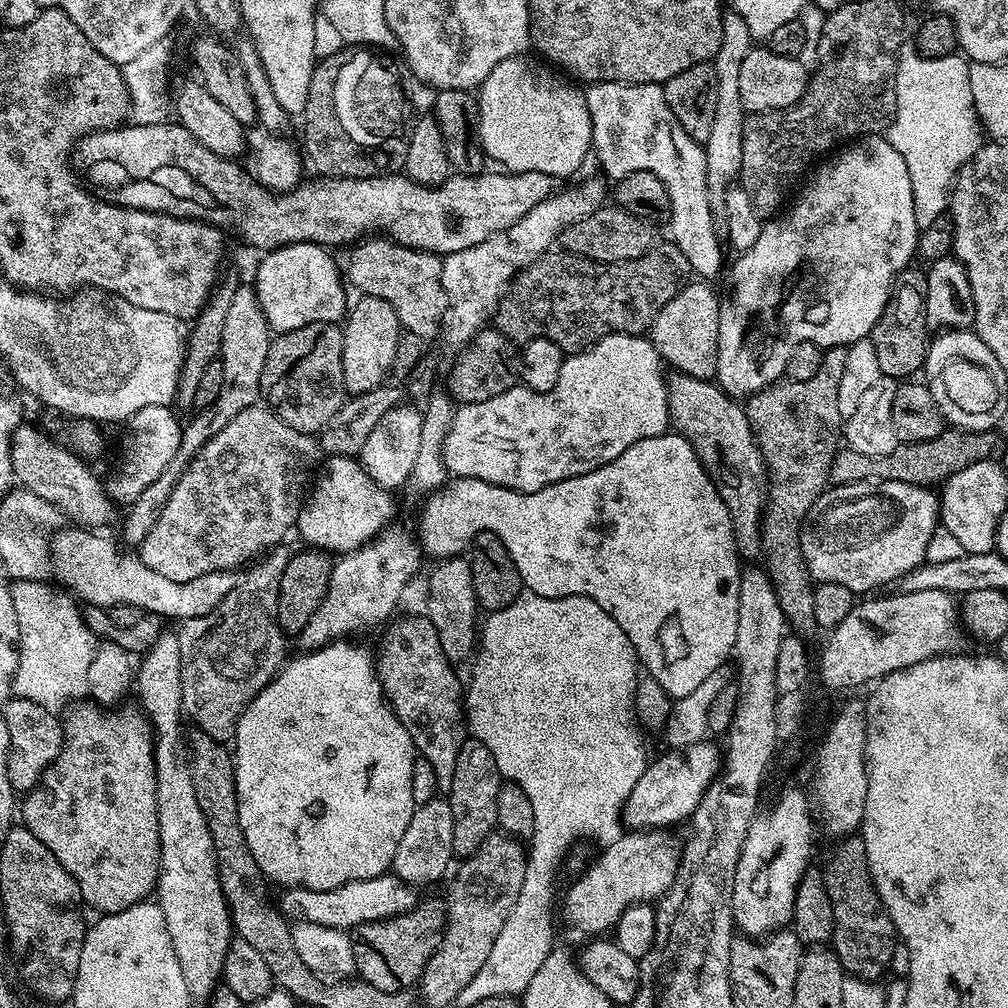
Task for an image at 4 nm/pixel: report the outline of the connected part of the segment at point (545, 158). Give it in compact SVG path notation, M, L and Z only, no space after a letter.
M521 54L498 62L480 85L480 147L485 157L496 163L493 165L508 172L541 172L553 178L568 176L578 171L584 159L590 156L592 123L588 98L581 89L579 92L575 88L577 85L571 79L565 78L547 63L531 60L530 57Z

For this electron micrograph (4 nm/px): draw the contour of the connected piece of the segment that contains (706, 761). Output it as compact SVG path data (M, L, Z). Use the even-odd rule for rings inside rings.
M709 742L692 744L683 753L678 750L671 751L652 764L645 767L642 778L634 782L634 790L630 792L630 798L624 804L622 813L623 823L628 823L632 830L662 830L666 824L676 824L679 820L687 821L693 810L700 805L700 800L706 794L706 790L713 784L722 771L722 752Z

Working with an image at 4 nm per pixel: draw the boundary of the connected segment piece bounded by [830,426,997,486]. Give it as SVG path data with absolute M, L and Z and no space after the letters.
M948 426L943 432L939 432L926 442L897 443L896 449L888 456L867 456L866 454L858 454L852 448L845 447L843 450L837 451L832 463L830 480L833 485L852 484L856 480L875 478L877 480L897 480L898 482L936 486L950 479L954 474L958 474L958 470L966 470L966 466L974 466L974 462L989 459L997 451L996 435L995 431L975 432L974 430L962 430Z

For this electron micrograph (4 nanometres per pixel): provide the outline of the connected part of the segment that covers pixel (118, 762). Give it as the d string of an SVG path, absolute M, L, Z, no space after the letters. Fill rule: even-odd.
M95 702L73 703L67 709L62 720L64 745L58 754L58 758L46 769L40 783L23 797L18 808L19 815L21 817L24 815L23 827L28 828L30 834L34 834L34 838L38 838L38 842L42 842L42 846L46 846L46 850L50 850L50 854L54 854L54 858L58 858L61 866L78 882L81 901L87 907L89 904L90 907L97 908L97 913L100 914L121 912L130 906L147 901L153 895L156 879L160 876L160 839L158 838L158 806L156 805L156 753L152 738L152 725L149 724L143 711L137 710L135 707L133 707L134 709L123 708L116 710L121 710L121 712L105 711L101 705Z

